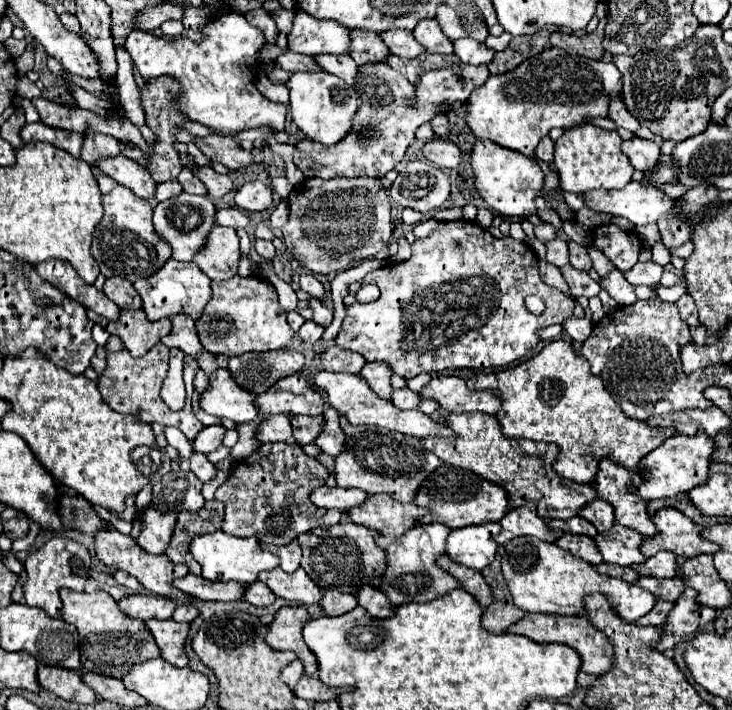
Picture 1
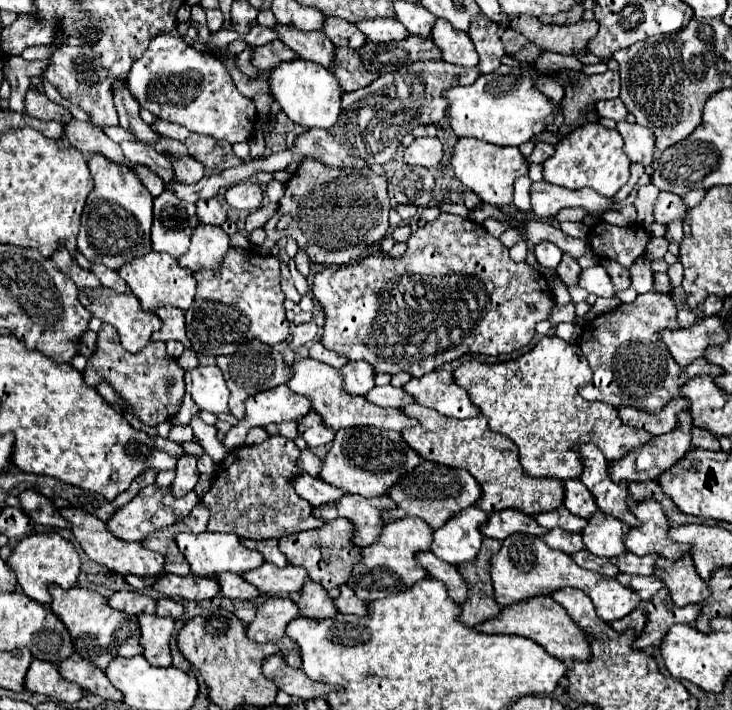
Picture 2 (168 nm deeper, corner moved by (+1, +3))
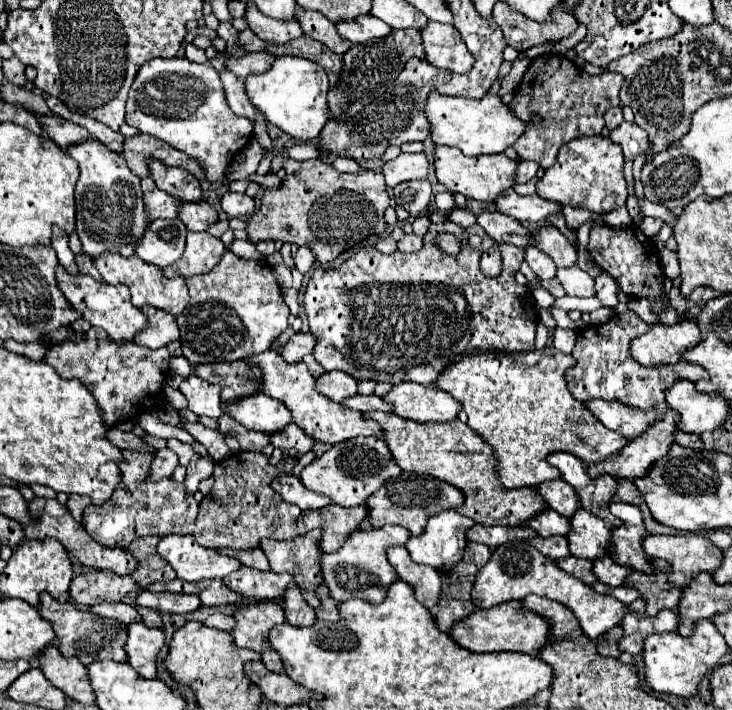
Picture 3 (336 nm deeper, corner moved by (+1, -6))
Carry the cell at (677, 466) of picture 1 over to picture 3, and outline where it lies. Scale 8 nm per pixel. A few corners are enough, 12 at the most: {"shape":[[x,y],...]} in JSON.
{"shape":[[670,409],[640,439],[630,439],[610,475],[648,475],[670,451],[678,415]]}

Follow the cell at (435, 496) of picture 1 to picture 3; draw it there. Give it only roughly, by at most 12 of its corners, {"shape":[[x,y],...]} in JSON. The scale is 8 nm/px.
{"shape":[[402,473],[368,501],[370,525],[422,535],[464,493],[430,475]]}

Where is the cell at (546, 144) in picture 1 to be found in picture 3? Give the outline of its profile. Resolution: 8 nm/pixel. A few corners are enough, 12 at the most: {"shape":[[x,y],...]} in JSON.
{"shape":[[520,161],[516,183],[526,183],[536,177],[540,165]]}

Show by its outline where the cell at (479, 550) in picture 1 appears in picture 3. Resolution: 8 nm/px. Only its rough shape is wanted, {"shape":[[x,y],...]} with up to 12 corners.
{"shape":[[458,511],[428,521],[406,543],[416,563],[458,563],[474,521]]}

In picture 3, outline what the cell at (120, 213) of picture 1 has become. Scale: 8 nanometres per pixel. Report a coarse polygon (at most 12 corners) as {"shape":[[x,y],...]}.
{"shape":[[94,139],[80,165],[82,251],[132,257],[150,227],[140,179]]}

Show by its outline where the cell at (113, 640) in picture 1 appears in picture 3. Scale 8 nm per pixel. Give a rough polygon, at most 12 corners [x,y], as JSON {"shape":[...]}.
{"shape":[[40,595],[64,657],[128,661],[128,625]]}

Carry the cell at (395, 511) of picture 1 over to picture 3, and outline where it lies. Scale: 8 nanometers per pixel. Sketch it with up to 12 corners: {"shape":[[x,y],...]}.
{"shape":[[332,503],[302,511],[298,531],[320,527],[322,551],[334,553],[368,515],[366,505]]}

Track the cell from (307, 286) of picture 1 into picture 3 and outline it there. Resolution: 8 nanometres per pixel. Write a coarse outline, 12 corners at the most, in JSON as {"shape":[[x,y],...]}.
{"shape":[[300,247],[294,263],[302,275],[312,269],[314,255]]}

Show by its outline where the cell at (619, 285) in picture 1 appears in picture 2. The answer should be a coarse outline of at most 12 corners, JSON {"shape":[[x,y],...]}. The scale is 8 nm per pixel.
{"shape":[[602,266],[580,272],[580,288],[612,298],[616,288]]}

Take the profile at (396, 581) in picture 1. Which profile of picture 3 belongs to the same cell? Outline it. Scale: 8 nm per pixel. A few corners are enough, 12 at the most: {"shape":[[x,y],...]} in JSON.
{"shape":[[400,525],[356,531],[324,555],[332,599],[382,603],[398,581],[386,549],[406,545]]}

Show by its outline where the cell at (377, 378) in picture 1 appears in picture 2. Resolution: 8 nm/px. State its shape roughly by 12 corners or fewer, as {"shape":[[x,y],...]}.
{"shape":[[364,362],[340,368],[348,394],[374,388],[374,368]]}

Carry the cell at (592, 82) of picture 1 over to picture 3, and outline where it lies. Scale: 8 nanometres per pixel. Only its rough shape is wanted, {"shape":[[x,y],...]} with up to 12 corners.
{"shape":[[432,91],[436,145],[464,155],[502,153],[526,123],[502,101]]}

